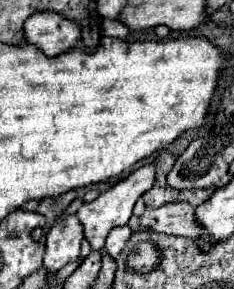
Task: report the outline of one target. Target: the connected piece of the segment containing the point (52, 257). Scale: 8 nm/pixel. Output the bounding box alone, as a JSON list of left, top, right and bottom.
[44,215,82,273]

